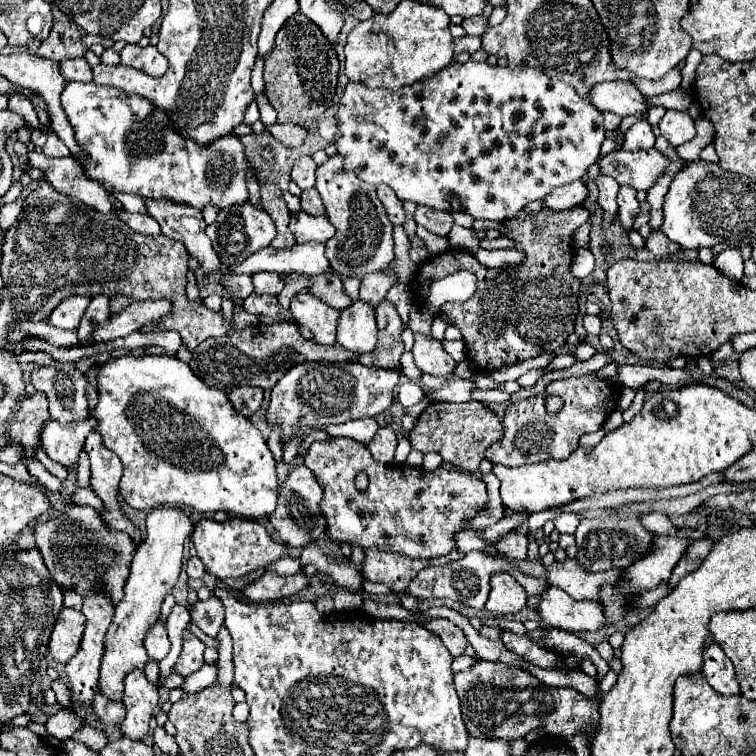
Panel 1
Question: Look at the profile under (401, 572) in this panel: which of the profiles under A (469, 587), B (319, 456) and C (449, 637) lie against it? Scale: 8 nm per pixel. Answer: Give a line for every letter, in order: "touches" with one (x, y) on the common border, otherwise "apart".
A: touches (433, 565)
B: touches (408, 555)
C: apart

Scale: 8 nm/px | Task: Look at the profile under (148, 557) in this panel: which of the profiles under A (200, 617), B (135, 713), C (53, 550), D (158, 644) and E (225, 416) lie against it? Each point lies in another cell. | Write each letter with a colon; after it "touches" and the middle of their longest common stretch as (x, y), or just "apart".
A: apart
B: touches (123, 679)
C: touches (127, 575)
D: touches (144, 636)
E: touches (171, 507)

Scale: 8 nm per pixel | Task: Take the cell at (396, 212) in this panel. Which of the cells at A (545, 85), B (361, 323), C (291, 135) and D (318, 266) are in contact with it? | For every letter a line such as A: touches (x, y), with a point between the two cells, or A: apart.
A: touches (391, 190)
B: apart
C: apart
D: apart

